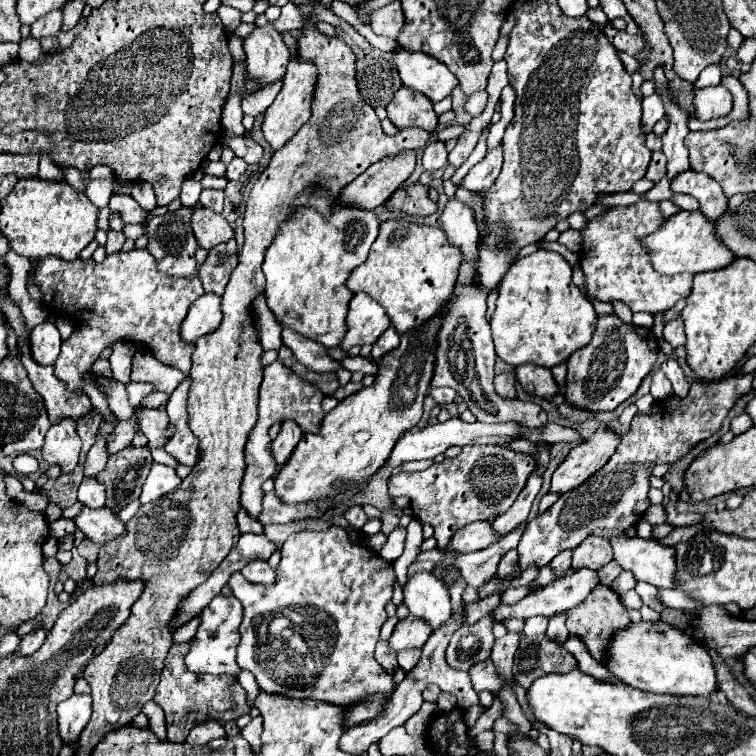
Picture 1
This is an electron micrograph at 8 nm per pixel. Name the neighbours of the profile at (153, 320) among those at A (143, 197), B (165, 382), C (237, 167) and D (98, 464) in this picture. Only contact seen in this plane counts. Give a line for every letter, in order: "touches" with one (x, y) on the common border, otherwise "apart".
A: apart
B: touches (164, 363)
C: apart
D: apart

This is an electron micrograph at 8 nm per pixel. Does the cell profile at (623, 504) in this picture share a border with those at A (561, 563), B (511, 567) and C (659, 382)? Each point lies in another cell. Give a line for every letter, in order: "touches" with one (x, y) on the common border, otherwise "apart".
A: touches (558, 554)
B: touches (518, 559)
C: touches (664, 396)

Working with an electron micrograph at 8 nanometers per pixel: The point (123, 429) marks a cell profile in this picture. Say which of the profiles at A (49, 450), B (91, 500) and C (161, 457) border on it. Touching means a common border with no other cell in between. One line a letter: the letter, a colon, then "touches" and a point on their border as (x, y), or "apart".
A: apart
B: apart
C: apart

